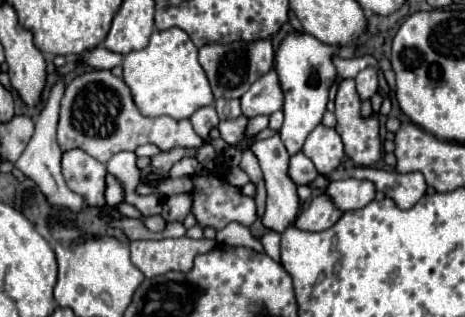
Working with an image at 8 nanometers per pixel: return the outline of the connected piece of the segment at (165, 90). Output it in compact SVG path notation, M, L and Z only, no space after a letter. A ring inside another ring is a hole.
M177 27L153 31L145 49L127 53L123 59L123 81L129 85L135 105L147 117L169 115L173 119L187 119L199 107L213 105L215 101L205 71L197 61L197 47Z

